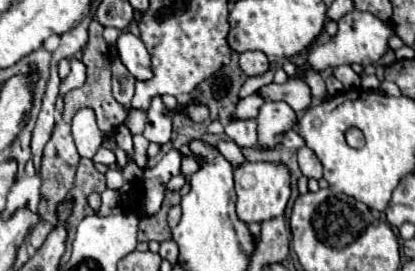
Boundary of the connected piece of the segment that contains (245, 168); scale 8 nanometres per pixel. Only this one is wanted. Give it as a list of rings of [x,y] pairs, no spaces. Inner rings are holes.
[[[241,163],[234,169],[234,186],[237,191],[237,215],[241,221],[261,223],[281,217],[291,195],[289,171],[283,163]]]

